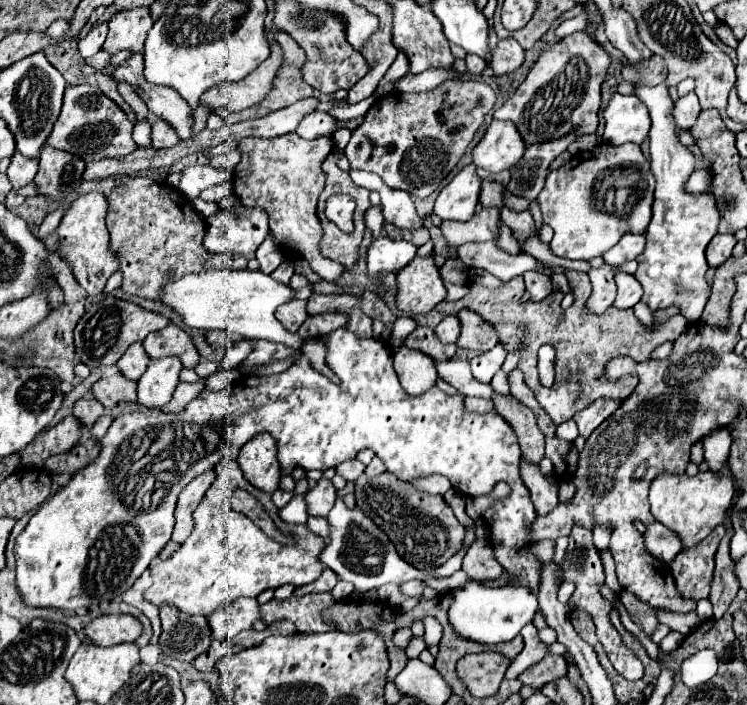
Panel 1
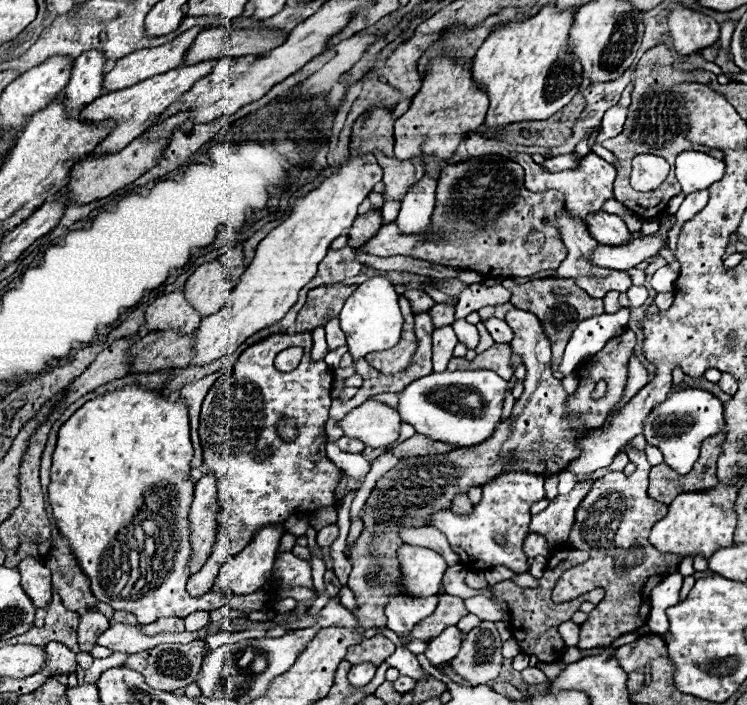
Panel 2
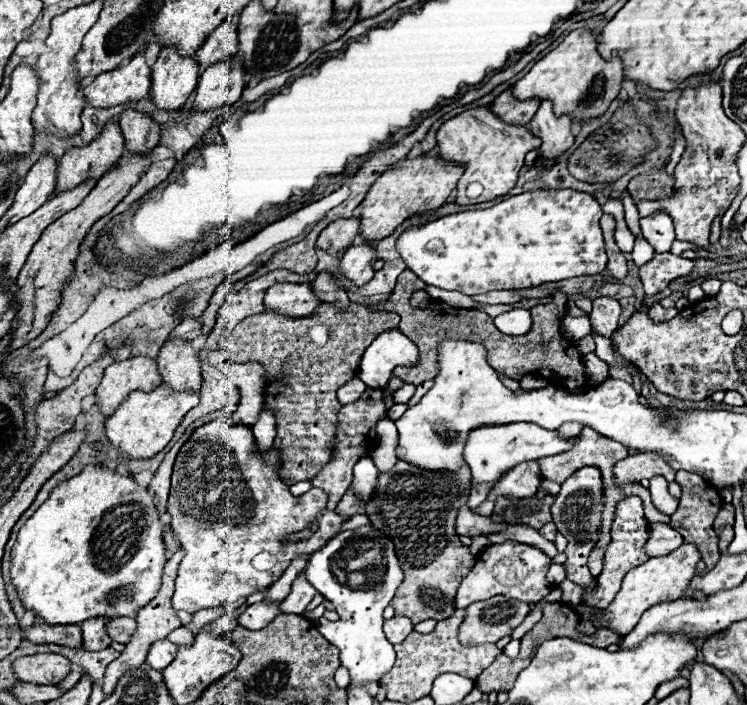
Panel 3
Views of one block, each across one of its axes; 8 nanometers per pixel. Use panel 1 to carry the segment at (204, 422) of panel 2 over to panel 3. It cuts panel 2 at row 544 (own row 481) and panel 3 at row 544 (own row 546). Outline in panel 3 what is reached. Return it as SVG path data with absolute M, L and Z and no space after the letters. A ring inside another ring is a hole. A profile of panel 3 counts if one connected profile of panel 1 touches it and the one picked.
M230 418L214 420L196 428L192 438L182 446L176 456L166 504L172 516L170 530L184 550L172 596L172 606L176 610L198 612L218 608L238 598L248 598L258 590L266 590L286 572L294 558L316 552L326 544L326 540L330 540L330 536L340 532L342 518L336 512L326 510L326 492L312 488L302 496L292 496L288 486L278 478L278 464L280 460L276 450L268 450L264 456L258 456L252 428L230 424ZM314 522L316 530L310 538L290 542L290 534L302 532Z

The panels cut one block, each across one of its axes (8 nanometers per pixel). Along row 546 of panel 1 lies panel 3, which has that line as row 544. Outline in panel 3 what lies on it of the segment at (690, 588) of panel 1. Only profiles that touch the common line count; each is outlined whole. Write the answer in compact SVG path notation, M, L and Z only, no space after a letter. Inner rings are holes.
M676 472L676 482L682 486L682 496L680 496L680 506L678 510L670 516L672 522L670 526L674 530L678 530L684 538L686 544L694 544L698 546L700 554L702 554L702 562L706 564L706 570L700 572L700 574L706 574L710 568L714 568L714 564L718 562L720 558L720 552L718 552L718 536L712 528L712 522L718 514L718 510L722 508L722 498L718 496L718 492L698 474L690 474L690 472Z

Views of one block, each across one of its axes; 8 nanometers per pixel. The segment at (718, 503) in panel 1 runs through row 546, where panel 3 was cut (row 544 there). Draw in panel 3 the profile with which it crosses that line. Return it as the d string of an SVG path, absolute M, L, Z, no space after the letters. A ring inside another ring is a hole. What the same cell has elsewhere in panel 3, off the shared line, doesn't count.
M682 544L680 548L676 548L672 554L668 556L656 556L656 558L650 558L648 562L640 564L638 568L632 568L624 580L622 580L622 588L620 592L616 594L616 598L612 600L612 604L608 608L602 610L602 616L600 618L592 618L592 612L586 610L584 606L574 606L574 610L578 612L578 616L582 620L590 620L596 628L608 628L608 630L614 630L616 634L620 636L626 636L628 632L634 630L634 626L638 624L640 616L650 608L650 606L656 606L656 604L662 604L662 602L674 602L678 598L682 598L682 594L686 592L690 580L694 578L696 574L696 562L700 560L700 552L696 546L690 546L690 544Z

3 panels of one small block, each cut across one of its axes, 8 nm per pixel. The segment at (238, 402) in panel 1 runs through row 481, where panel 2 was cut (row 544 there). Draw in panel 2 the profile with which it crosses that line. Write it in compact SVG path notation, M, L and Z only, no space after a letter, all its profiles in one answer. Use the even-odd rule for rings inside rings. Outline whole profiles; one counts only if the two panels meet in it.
M136 384L106 392L86 402L60 426L52 458L48 500L60 534L70 540L72 554L92 582L90 588L94 596L100 602L108 602L114 610L136 614L140 624L150 624L168 616L186 618L190 612L198 610L212 612L226 604L232 604L244 614L252 614L262 610L268 602L274 602L276 594L284 588L306 586L314 590L308 560L302 560L292 552L280 552L270 578L254 594L238 596L210 590L202 596L190 596L186 592L192 558L188 520L190 504L194 500L194 484L190 480L192 458L194 446L190 442L190 416L184 400L178 398L170 402L162 392L140 388ZM500 472L494 480L482 486L482 498L470 514L458 516L450 508L442 508L430 514L428 524L438 528L450 542L450 548L460 556L460 562L468 568L492 568L508 566L516 574L528 572L528 558L522 552L522 542L528 536L528 524L532 518L532 504L544 498L544 478L528 472ZM494 536L502 536L506 542L494 542ZM402 544L396 552L396 558L400 562L400 578L402 578L402 590L410 596L428 598L436 596L446 569L446 560L422 546Z

